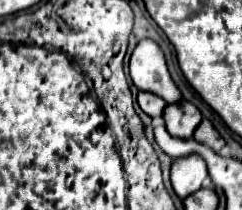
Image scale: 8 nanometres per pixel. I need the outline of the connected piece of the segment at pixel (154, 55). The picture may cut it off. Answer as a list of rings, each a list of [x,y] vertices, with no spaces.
[[[141,39],[137,43],[129,65],[131,79],[139,91],[155,93],[167,103],[177,103],[181,99],[181,93],[167,71],[165,55],[153,39]]]

